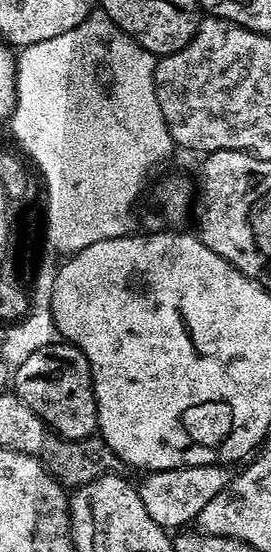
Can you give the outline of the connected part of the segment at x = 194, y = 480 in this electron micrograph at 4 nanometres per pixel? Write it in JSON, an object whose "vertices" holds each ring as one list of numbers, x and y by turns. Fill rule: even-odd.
{"vertices":[[228,465,220,466,180,466,174,470,154,470,146,473,139,482,143,508,147,508,147,516,155,520,166,532,188,527,196,523,199,512,207,508,207,503,214,496,219,496,223,488,227,488,231,477]]}

